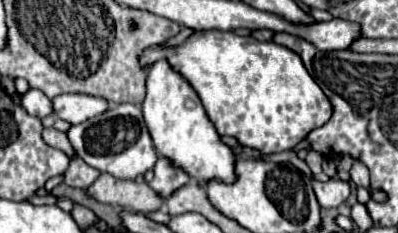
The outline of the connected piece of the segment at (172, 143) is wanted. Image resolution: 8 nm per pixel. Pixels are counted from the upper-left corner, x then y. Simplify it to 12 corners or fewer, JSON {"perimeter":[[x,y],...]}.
{"perimeter":[[167,60],[147,72],[157,152],[201,182],[233,182],[195,88]]}

